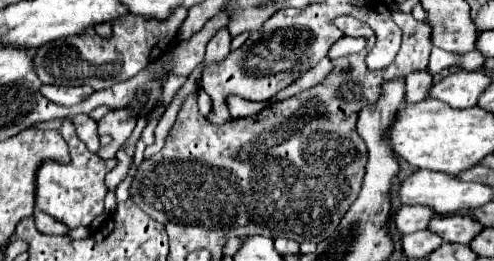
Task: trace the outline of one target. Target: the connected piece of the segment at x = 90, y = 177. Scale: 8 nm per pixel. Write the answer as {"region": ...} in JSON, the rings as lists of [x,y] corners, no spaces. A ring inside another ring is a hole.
{"region":[[[55,119],[53,123],[37,123],[37,127],[53,127],[61,129],[65,141],[69,143],[71,163],[61,165],[57,161],[45,161],[37,171],[37,193],[35,193],[35,207],[57,221],[65,223],[69,229],[75,227],[89,227],[91,221],[99,215],[103,215],[103,199],[107,193],[105,177],[113,167],[119,163],[117,157],[113,159],[101,159],[95,153],[91,153],[85,143],[77,137],[75,125],[71,119]]]}

